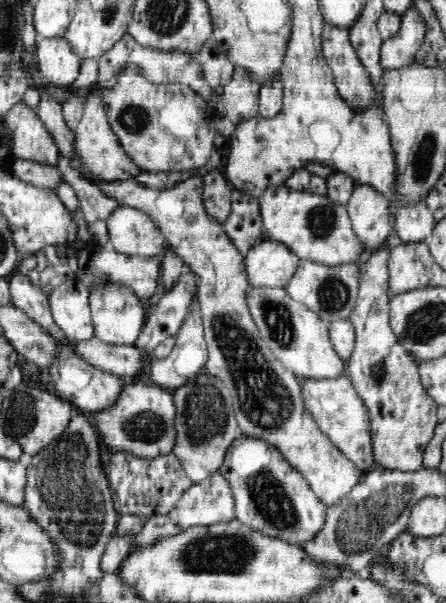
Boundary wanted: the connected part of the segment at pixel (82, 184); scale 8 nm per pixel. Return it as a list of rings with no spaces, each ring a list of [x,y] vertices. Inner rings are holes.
[[[61,154],[59,155],[59,166],[57,169],[60,171],[62,179],[76,191],[87,226],[91,228],[97,221],[106,221],[107,217],[118,206],[117,200],[107,198],[101,190],[90,185],[89,181],[86,182],[74,169],[74,166],[71,166],[71,163],[62,158]]]

